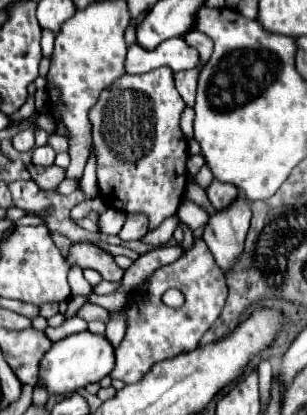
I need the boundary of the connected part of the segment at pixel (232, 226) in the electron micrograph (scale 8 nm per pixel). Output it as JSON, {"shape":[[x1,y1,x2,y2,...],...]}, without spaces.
{"shape":[[237,197,231,207,225,207,223,211,217,211,209,217,203,241,223,271,231,269,231,265,241,255,245,235,249,231,249,221,251,201,247,197]]}

